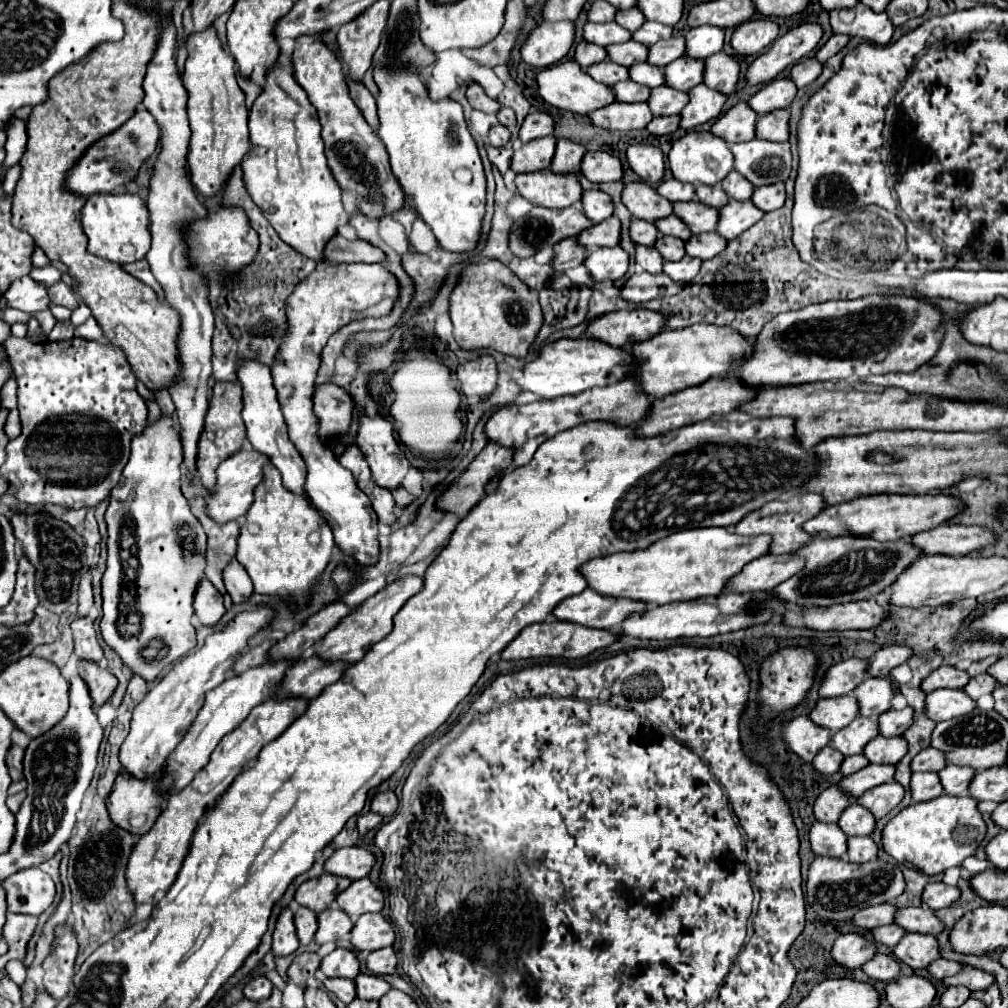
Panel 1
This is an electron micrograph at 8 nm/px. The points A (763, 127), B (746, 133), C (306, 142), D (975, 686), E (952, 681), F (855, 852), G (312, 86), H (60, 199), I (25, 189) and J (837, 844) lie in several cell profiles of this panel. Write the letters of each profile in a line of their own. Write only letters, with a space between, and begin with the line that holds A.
A
B
C
D
E
F
G
H I
J

